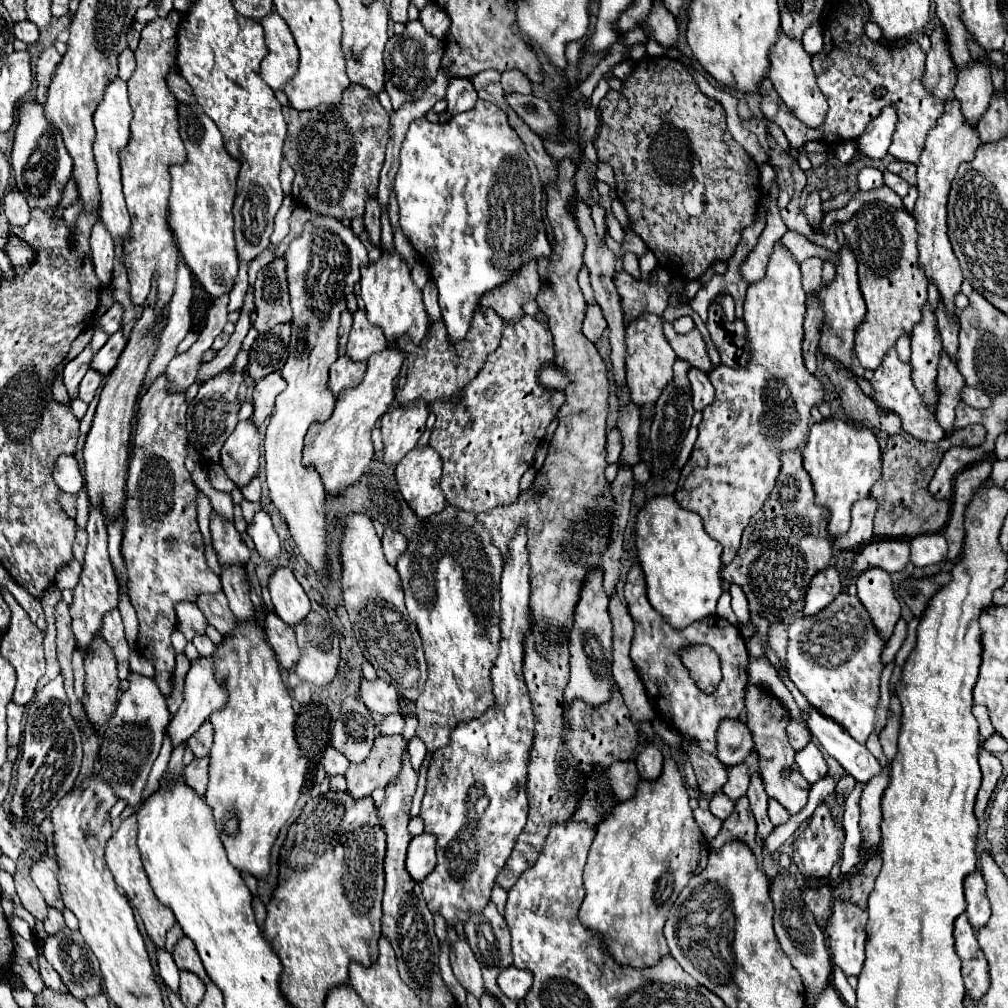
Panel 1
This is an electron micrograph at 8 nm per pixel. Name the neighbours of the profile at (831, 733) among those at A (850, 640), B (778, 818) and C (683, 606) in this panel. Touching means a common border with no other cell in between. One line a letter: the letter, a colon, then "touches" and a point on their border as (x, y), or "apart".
A: touches (839, 725)
B: apart
C: apart

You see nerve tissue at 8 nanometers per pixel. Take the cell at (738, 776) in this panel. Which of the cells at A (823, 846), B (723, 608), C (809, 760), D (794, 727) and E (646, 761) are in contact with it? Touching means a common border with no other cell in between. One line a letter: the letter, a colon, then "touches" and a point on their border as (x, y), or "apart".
A: apart
B: apart
C: apart
D: apart
E: apart

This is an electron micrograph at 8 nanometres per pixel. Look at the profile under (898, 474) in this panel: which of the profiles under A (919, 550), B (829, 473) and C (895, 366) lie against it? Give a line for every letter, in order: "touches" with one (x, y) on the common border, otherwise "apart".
A: touches (925, 534)
B: touches (880, 475)
C: touches (920, 439)

